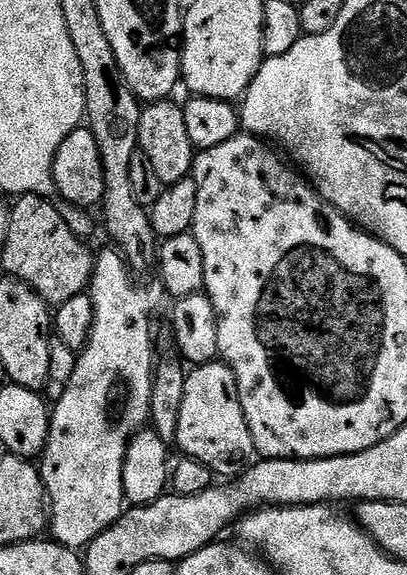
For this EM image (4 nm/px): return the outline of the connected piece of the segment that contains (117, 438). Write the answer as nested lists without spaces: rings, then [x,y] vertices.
[[[117,249],[110,251],[98,251],[94,261],[94,272],[90,278],[88,294],[92,305],[94,306],[94,324],[90,330],[90,336],[86,346],[82,348],[76,361],[76,369],[72,373],[72,381],[64,389],[64,397],[60,397],[53,404],[50,412],[50,432],[48,441],[40,456],[40,474],[42,484],[46,487],[46,497],[48,500],[48,531],[53,542],[62,544],[63,547],[71,549],[85,549],[89,547],[90,542],[100,533],[104,533],[108,528],[113,527],[114,523],[121,517],[124,504],[126,503],[126,494],[124,493],[124,457],[132,437],[137,431],[143,430],[150,422],[150,406],[152,405],[152,385],[154,384],[154,369],[156,358],[154,359],[154,331],[150,328],[150,318],[154,315],[154,310],[161,305],[164,300],[164,292],[161,286],[137,287],[135,276],[129,267],[126,266],[126,260]]]

